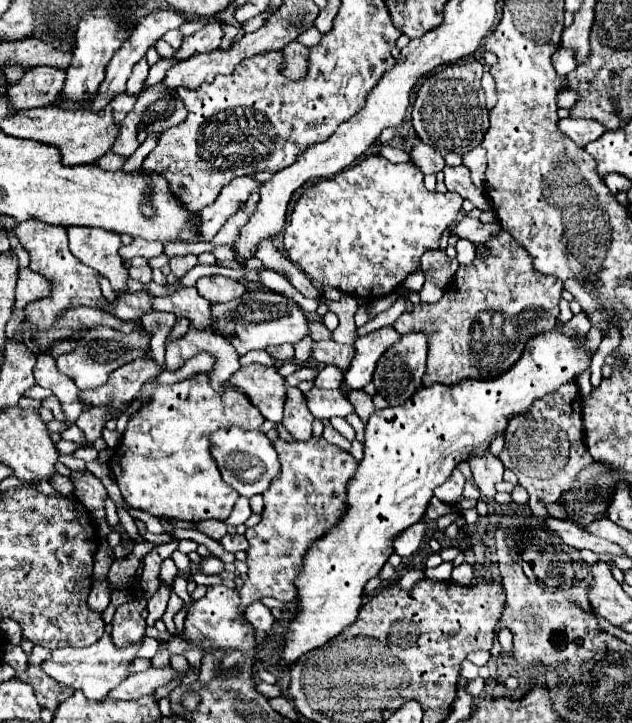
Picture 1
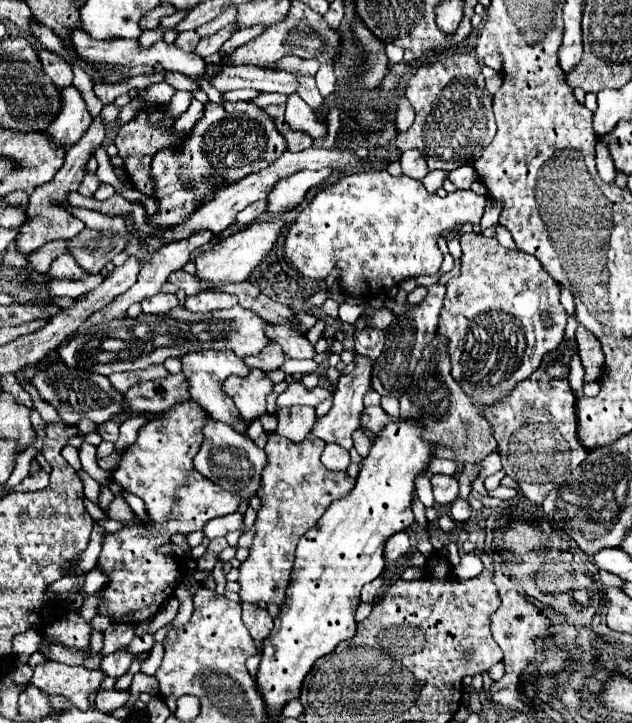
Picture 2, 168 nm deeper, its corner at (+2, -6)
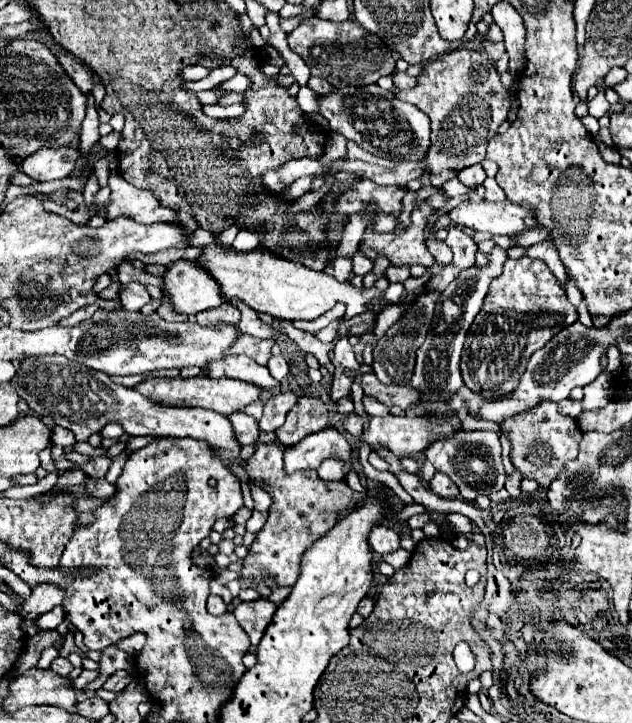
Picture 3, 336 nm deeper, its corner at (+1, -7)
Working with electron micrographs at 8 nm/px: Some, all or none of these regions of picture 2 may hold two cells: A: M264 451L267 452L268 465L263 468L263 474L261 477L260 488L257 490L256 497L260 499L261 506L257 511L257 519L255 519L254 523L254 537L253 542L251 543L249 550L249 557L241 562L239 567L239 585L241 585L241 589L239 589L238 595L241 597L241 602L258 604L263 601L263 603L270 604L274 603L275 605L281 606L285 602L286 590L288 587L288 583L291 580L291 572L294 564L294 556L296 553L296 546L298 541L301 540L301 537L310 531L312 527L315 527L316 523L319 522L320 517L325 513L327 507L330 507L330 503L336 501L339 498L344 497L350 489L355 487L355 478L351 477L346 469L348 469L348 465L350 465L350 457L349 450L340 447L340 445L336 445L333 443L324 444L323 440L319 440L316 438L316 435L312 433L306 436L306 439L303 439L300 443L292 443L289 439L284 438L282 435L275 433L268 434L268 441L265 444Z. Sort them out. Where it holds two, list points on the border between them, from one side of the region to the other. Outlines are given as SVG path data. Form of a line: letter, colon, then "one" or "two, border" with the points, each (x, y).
A: two, border (325, 444), (320, 454), (320, 460), (332, 470), (346, 470)

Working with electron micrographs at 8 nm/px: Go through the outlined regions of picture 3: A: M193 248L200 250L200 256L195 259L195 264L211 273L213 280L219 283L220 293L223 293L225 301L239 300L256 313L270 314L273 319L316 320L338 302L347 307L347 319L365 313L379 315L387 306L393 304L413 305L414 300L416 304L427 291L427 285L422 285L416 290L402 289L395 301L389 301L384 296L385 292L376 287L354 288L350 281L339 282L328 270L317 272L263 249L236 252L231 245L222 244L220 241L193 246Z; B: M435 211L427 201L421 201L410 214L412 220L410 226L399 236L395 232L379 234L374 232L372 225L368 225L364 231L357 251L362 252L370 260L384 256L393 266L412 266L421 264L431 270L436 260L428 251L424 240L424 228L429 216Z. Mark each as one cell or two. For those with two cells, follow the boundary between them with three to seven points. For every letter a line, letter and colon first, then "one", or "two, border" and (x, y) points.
A: one
B: one

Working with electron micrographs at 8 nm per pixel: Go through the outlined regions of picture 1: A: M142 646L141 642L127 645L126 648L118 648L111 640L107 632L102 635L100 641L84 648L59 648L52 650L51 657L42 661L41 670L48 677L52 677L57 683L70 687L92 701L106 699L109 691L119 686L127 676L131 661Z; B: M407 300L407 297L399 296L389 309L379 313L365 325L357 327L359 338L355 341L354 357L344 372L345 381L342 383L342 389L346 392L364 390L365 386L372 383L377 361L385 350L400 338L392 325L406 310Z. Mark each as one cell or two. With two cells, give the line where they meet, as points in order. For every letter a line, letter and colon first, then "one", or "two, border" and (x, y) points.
A: one
B: two, border (391, 326), (382, 326), (359, 337)

